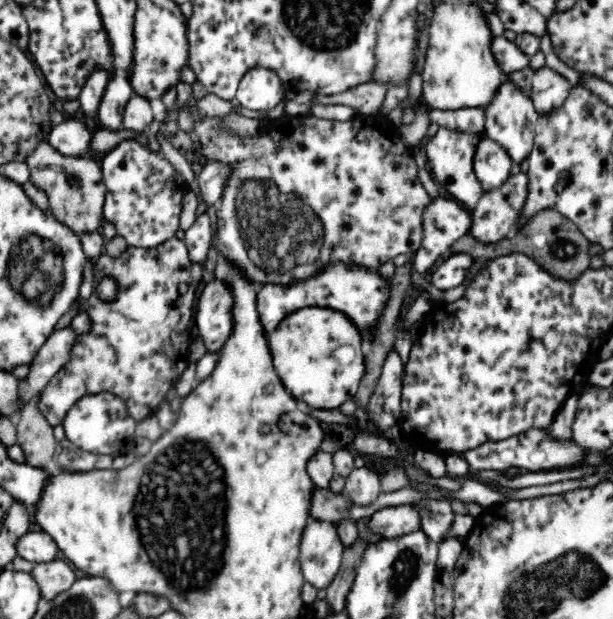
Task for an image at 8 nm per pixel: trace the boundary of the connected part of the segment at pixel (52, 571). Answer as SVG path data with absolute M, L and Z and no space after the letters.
M63 557L53 562L34 564L30 574L39 585L41 597L47 600L69 590L79 578L78 572Z

